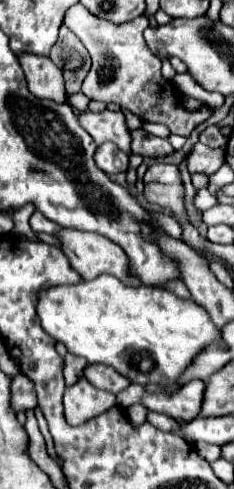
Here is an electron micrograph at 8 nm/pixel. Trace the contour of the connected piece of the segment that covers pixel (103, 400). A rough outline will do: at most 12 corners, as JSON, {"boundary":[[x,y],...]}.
{"boundary":[[85,378],[67,386],[67,422],[77,426],[115,406],[115,394]]}

